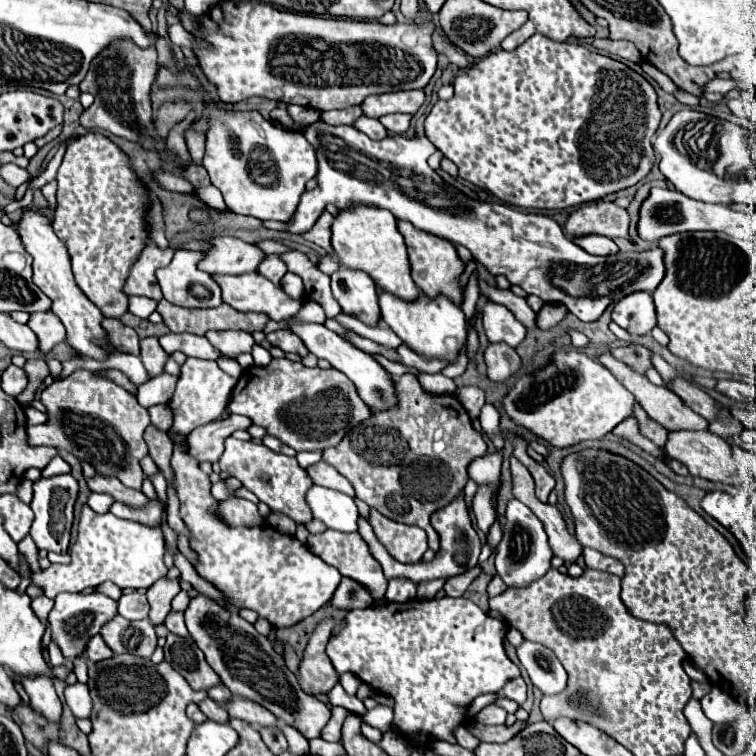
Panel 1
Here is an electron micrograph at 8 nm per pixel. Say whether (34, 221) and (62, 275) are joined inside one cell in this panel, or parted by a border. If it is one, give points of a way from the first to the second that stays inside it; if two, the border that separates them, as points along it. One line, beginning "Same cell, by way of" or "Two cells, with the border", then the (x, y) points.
Same cell, by way of (32, 234)

